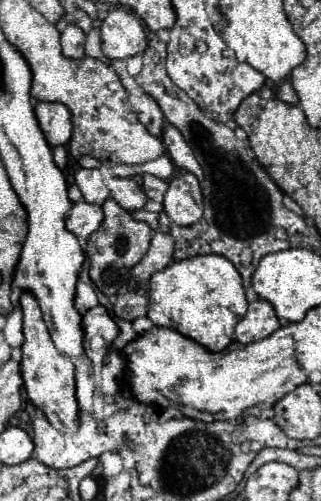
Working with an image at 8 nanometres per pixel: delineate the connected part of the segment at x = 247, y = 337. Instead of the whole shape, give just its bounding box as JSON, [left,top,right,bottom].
[234,299,280,343]

